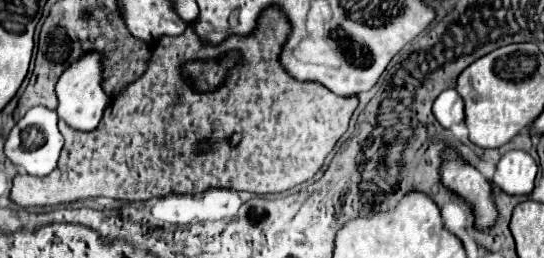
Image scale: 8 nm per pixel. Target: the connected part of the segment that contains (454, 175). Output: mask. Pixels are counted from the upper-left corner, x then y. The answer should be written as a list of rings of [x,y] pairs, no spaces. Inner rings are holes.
[[[447,149],[443,157],[445,157],[441,169],[443,183],[451,191],[465,197],[465,201],[469,201],[469,205],[475,211],[475,221],[479,227],[483,229],[491,227],[497,217],[497,209],[493,205],[491,185],[487,183],[487,179],[475,167],[467,165],[457,151]]]

